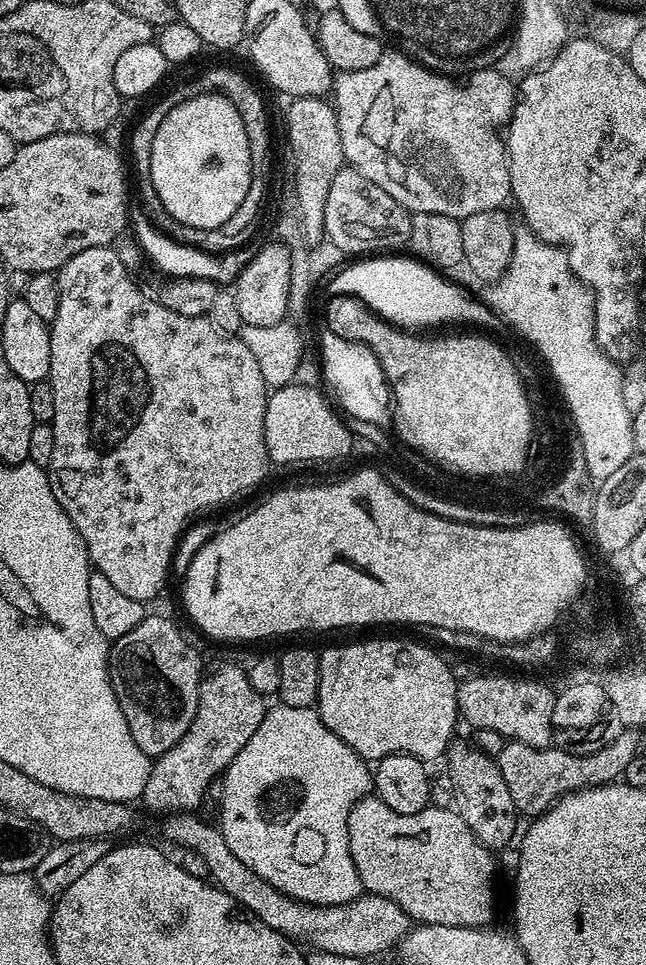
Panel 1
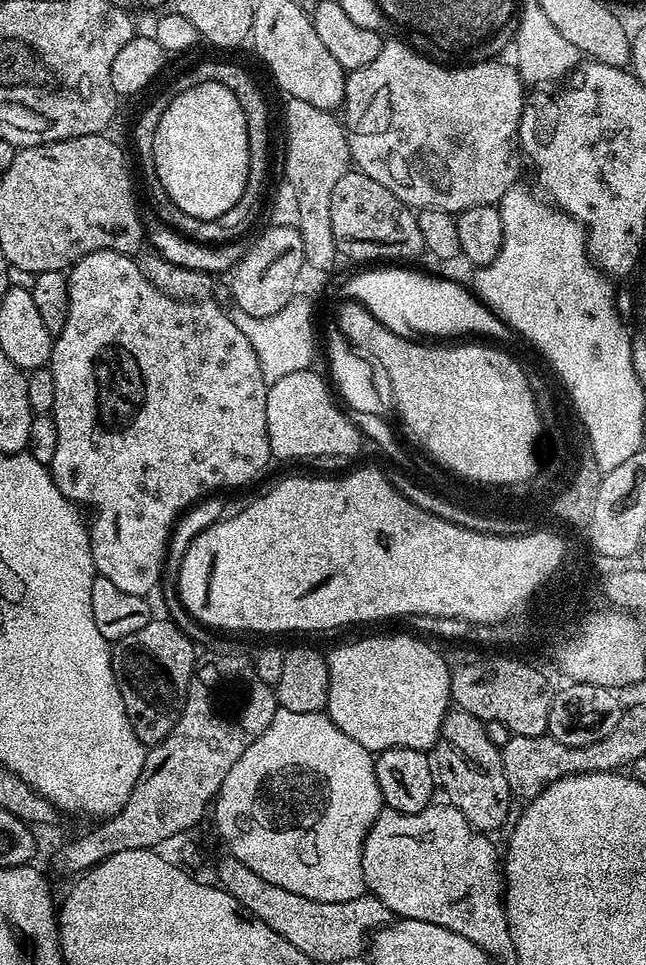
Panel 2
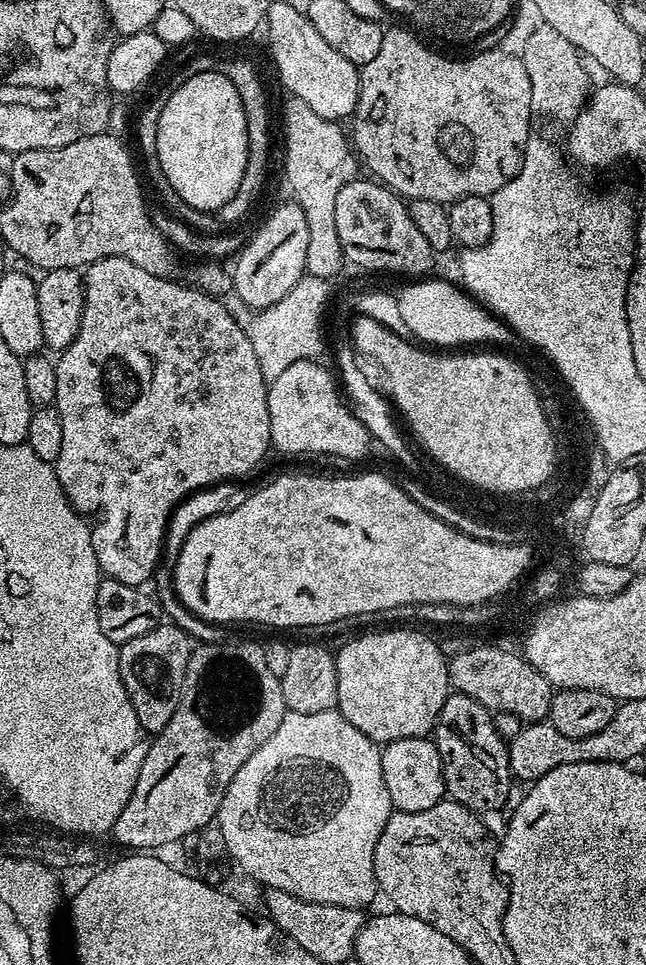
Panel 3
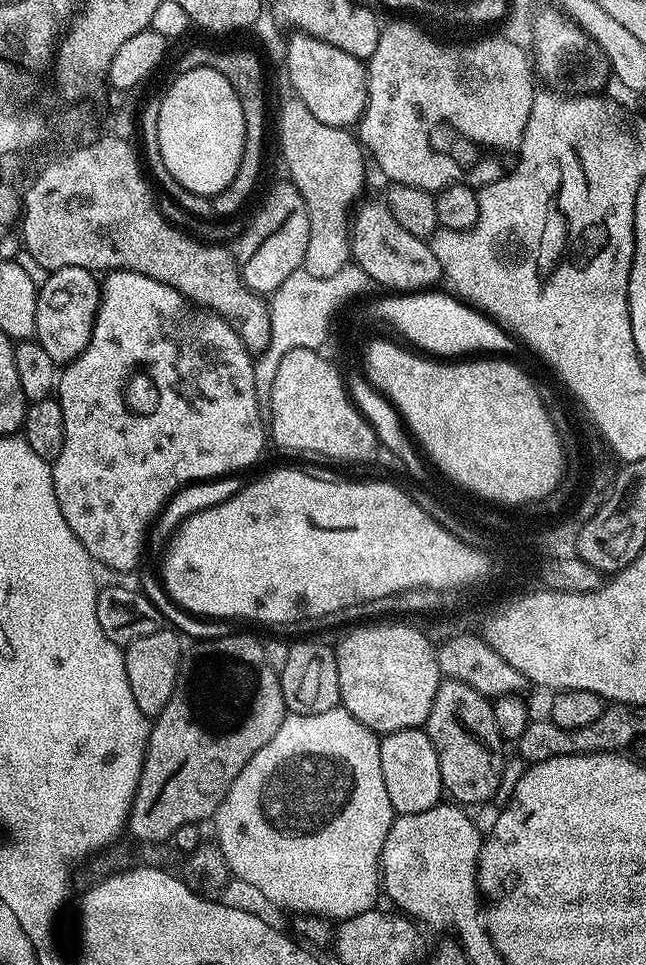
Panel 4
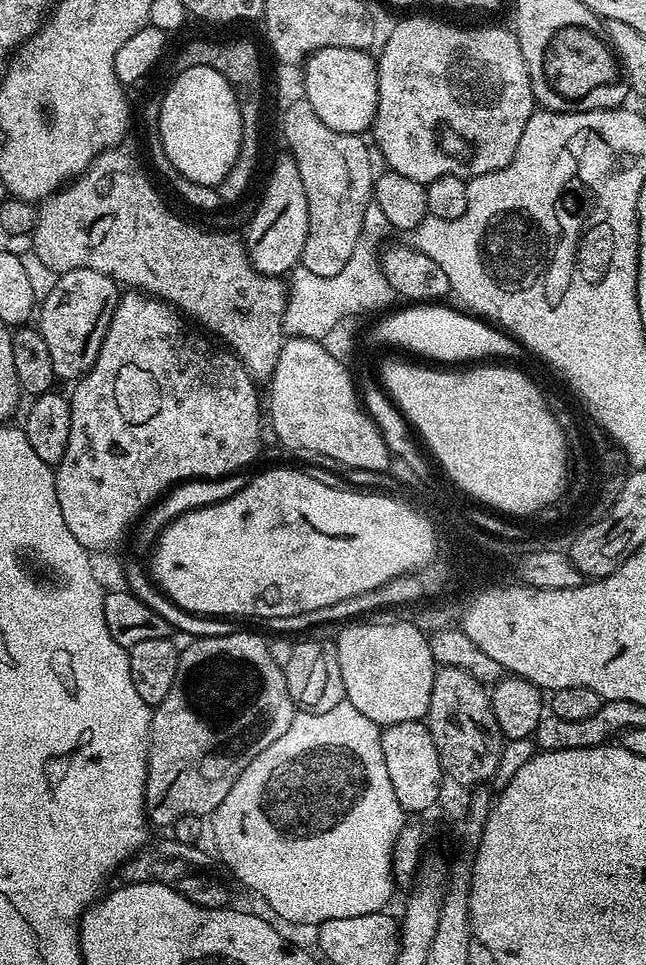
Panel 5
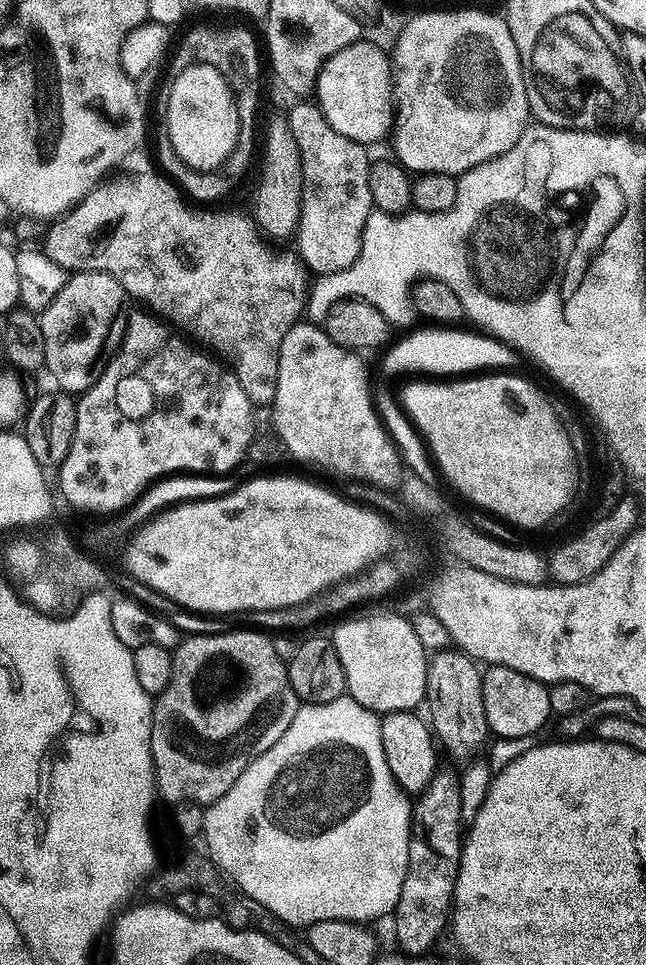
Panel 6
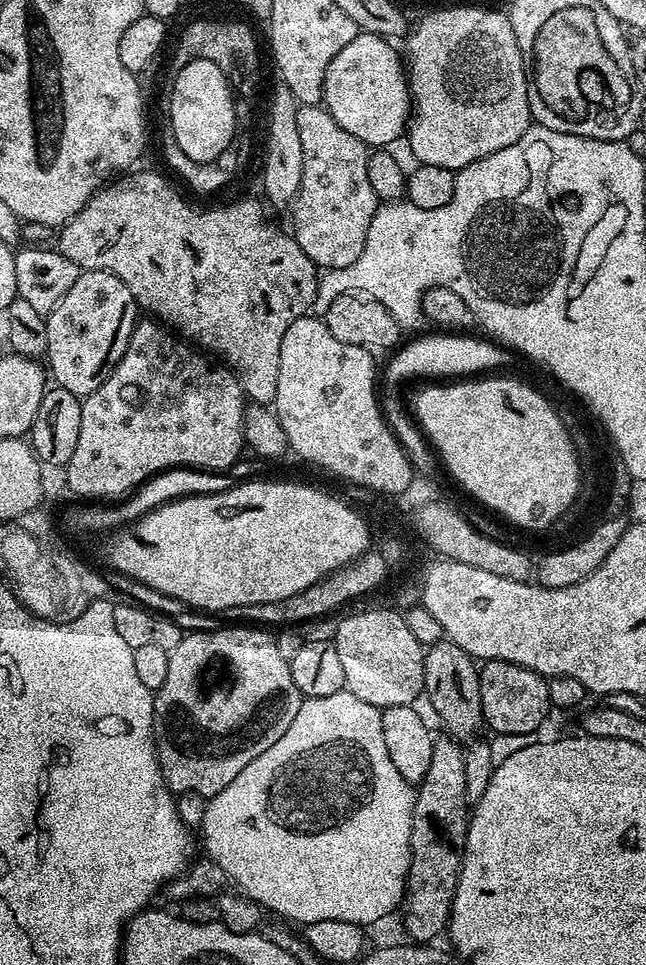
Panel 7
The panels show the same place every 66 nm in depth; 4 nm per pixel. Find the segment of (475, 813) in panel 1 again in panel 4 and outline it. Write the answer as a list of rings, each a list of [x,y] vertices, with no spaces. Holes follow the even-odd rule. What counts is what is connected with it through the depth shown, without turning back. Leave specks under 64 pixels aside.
[[[447,678],[441,679],[438,694],[434,694],[434,706],[430,706],[426,731],[438,754],[444,789],[464,806],[490,802],[501,781],[506,753],[498,722],[494,722],[492,706],[489,697],[466,686],[466,682]]]

